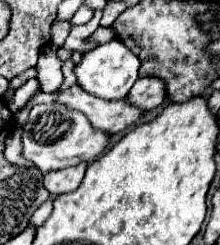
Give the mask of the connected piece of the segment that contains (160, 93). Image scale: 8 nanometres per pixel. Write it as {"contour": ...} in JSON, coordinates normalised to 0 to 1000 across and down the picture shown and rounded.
{"contour":[[[664,314],[664,322],[627,322],[609,339],[573,412],[636,453],[691,453],[745,420],[745,396],[755,396],[745,339],[727,322]]]}

